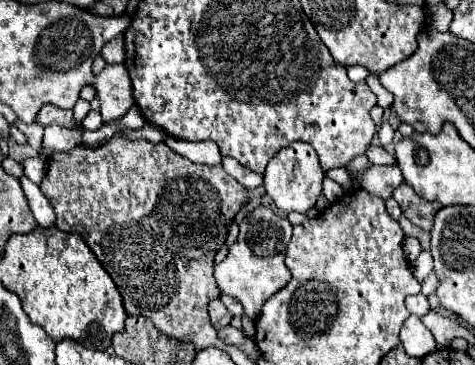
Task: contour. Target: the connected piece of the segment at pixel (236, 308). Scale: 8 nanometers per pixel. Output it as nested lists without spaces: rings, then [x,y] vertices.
[[[221,294],[221,296],[219,296],[219,300],[225,304],[225,308],[227,308],[227,310],[229,310],[233,316],[237,316],[237,318],[243,318],[245,310],[243,310],[241,302],[237,302],[235,298],[231,298],[231,296],[227,296],[227,294]]]

